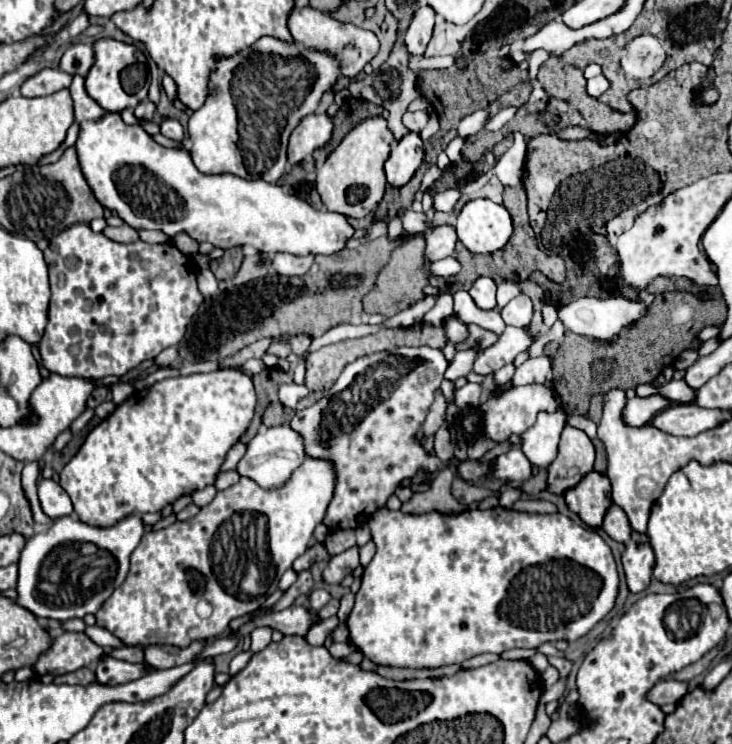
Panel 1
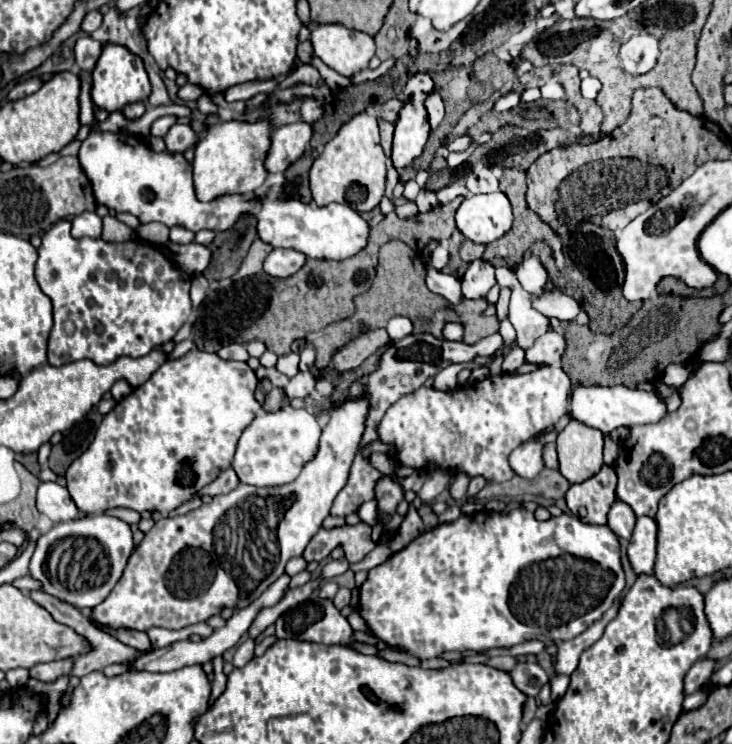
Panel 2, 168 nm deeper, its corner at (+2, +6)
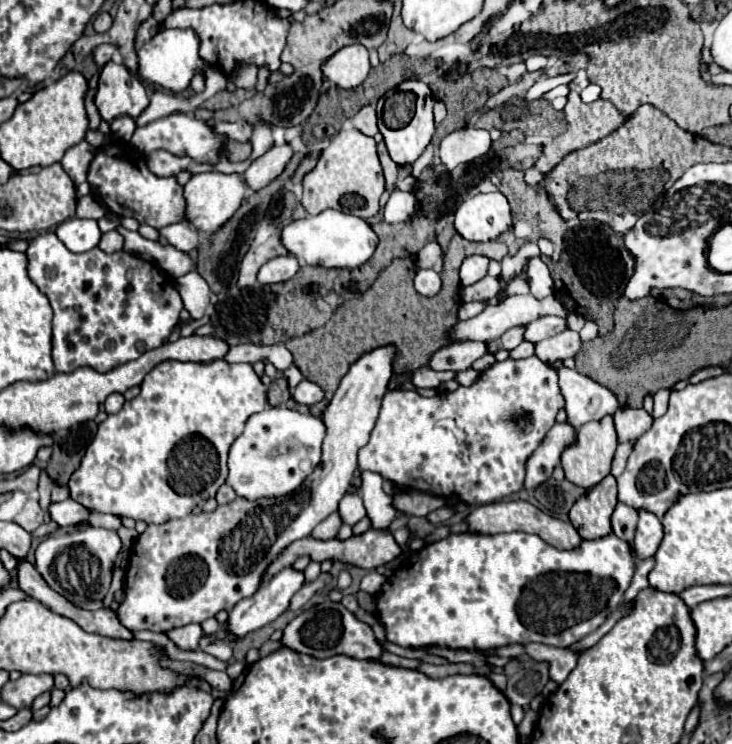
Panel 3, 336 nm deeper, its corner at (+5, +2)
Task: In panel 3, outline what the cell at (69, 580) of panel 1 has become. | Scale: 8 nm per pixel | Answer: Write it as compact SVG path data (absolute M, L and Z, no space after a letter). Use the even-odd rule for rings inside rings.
M89 527L75 533L65 535L49 535L45 537L35 551L35 567L45 579L45 583L71 603L81 601L103 601L109 591L113 569L117 565L117 557L123 543L117 531ZM75 575L75 581L69 579Z

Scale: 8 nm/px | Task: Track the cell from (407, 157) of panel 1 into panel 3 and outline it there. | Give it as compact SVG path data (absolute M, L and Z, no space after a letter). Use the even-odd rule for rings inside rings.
M405 81L405 83L399 85L399 91L409 91L409 93L413 93L413 95L417 95L417 101L415 101L415 115L413 115L413 119L409 121L409 125L405 125L403 129L397 129L397 131L385 127L381 116L386 101L385 96L388 96L388 93L379 99L376 104L376 111L378 115L378 128L379 131L383 133L383 137L385 137L385 143L387 143L389 155L391 155L391 159L393 159L399 167L403 167L403 165L411 165L411 163L415 163L417 157L423 153L423 149L429 145L432 139L435 131L433 116L435 97L433 96L433 93L431 93L431 89L429 89L425 83L421 83L421 81Z

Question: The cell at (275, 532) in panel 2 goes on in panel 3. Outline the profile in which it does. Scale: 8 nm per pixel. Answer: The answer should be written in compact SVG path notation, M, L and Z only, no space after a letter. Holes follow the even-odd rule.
M391 345L365 353L341 379L339 389L323 411L327 433L321 461L299 485L301 489L277 499L249 501L237 497L211 513L203 511L161 525L149 525L131 549L125 599L115 611L121 625L131 631L167 633L191 623L203 623L221 609L229 611L237 601L251 597L261 587L267 567L281 555L281 549L309 537L327 515L337 511L357 469L357 451L369 441L381 399L387 393L387 383L393 375L393 353Z

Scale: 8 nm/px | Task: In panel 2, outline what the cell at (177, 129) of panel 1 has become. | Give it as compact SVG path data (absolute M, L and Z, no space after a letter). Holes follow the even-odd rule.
M174 125L168 135L164 137L166 143L166 151L168 153L184 153L186 149L194 147L200 141L200 137L188 127L188 125Z

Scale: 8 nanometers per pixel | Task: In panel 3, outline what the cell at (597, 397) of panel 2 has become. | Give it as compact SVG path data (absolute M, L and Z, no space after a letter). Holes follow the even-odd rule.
M559 361L553 363L559 373L559 387L565 397L567 423L575 429L589 421L601 421L605 415L615 415L621 407L617 395L597 381L577 373L575 369L563 367Z

